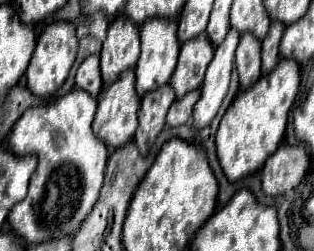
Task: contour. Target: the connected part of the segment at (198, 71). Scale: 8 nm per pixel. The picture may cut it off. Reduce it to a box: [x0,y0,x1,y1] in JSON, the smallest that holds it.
[171,34,213,98]

